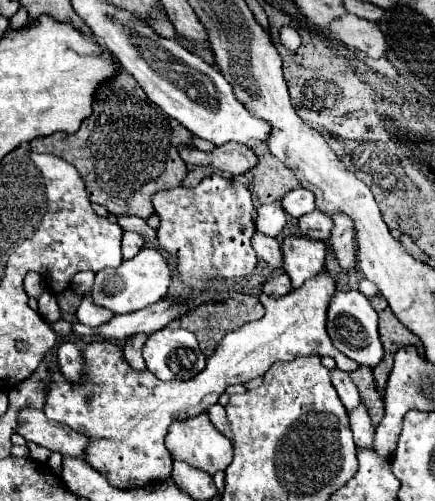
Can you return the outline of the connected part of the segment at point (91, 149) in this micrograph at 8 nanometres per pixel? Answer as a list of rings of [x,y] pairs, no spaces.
[[[121,68],[113,80],[101,84],[97,90],[93,114],[81,124],[79,132],[55,132],[45,138],[35,138],[31,150],[55,154],[73,164],[85,182],[91,202],[105,206],[115,216],[131,214],[147,220],[155,212],[151,196],[159,190],[181,186],[187,174],[187,166],[179,156],[179,146],[183,144],[193,146],[191,132],[163,114],[135,78]]]

